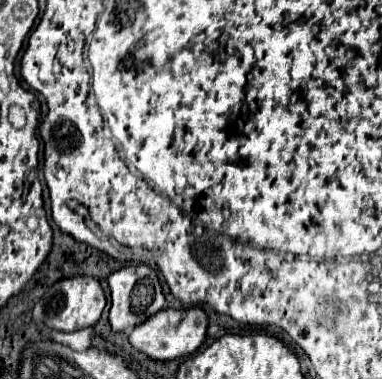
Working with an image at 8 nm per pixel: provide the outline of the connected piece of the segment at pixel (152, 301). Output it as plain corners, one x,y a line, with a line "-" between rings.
133,264
133,266
121,268
121,270
113,272
107,280
109,280
109,288
111,288
109,322
111,322
113,332
129,332
135,326
149,320
159,310
163,310
163,306
165,306
165,296
163,296
157,272
147,264
139,264
139,266

